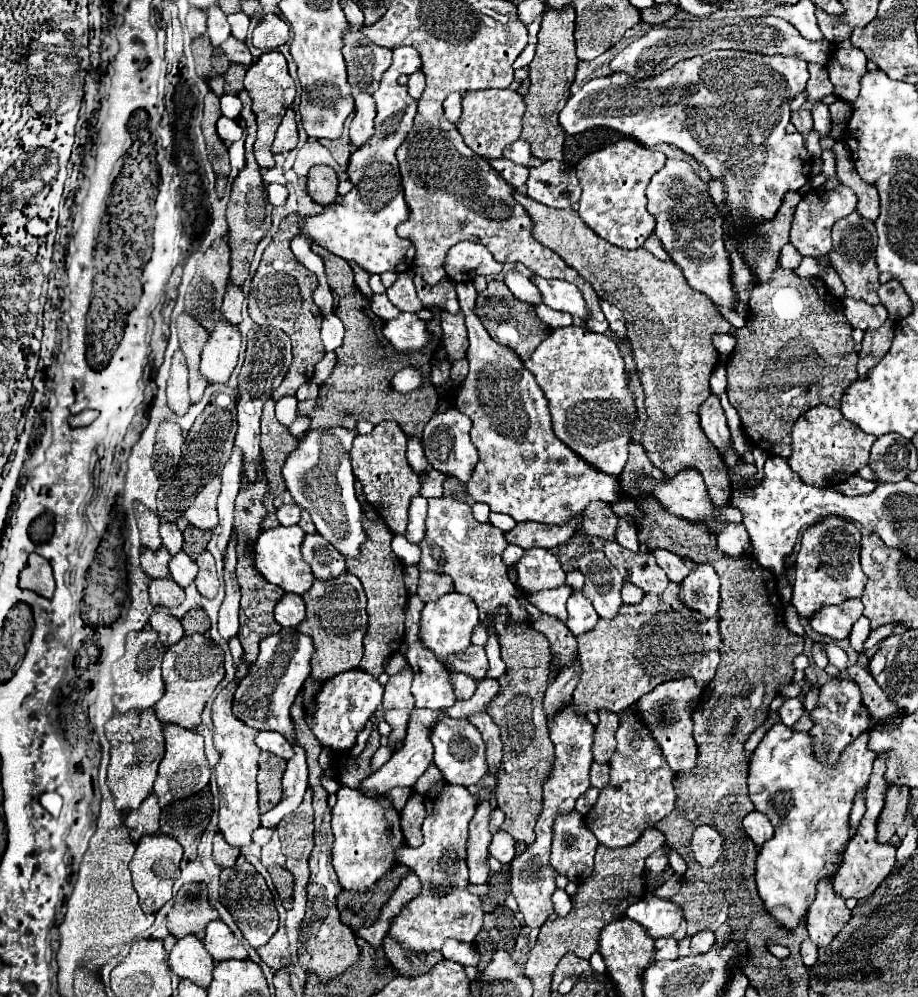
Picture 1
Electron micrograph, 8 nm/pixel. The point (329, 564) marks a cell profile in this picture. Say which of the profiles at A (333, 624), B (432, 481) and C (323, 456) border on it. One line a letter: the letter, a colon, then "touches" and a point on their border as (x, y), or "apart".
A: touches (330, 577)
B: apart
C: touches (331, 544)

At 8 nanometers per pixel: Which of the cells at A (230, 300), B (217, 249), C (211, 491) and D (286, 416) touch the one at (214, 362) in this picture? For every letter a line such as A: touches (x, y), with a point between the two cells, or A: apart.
A: touches (229, 322)
B: touches (215, 326)
C: apart
D: apart

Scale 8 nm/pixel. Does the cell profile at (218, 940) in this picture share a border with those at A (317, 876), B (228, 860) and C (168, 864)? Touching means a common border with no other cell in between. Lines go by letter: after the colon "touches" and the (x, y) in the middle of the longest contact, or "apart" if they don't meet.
A: apart
B: apart
C: apart

